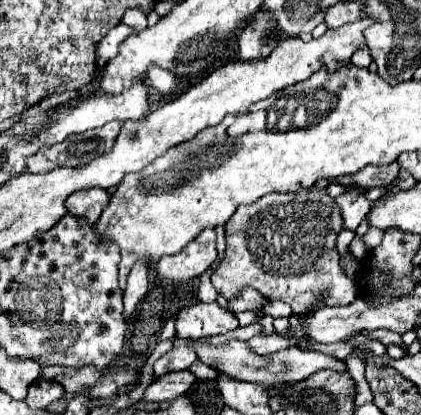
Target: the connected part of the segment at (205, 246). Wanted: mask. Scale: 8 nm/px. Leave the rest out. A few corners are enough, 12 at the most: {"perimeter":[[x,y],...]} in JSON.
{"perimeter":[[203,229],[179,253],[161,257],[159,275],[199,277],[217,259],[215,229]]}

